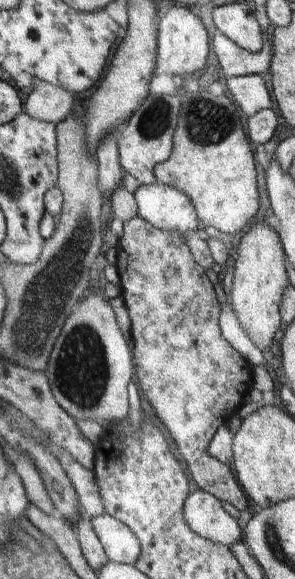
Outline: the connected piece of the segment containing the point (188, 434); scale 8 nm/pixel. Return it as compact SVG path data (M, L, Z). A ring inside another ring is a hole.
M135 216L123 224L115 248L117 276L121 278L119 288L123 290L121 296L129 314L135 346L133 366L145 400L171 434L179 458L185 460L199 490L221 502L229 502L239 512L247 510L247 496L233 476L233 470L209 456L207 446L219 426L227 424L247 400L251 366L219 334L217 318L221 308L203 268L187 248L187 234L163 232Z

